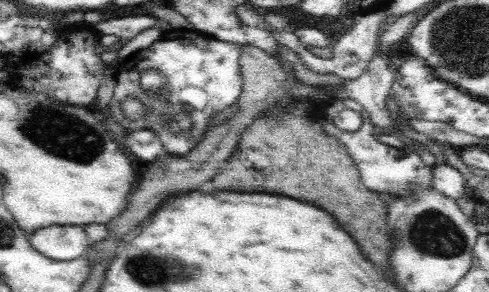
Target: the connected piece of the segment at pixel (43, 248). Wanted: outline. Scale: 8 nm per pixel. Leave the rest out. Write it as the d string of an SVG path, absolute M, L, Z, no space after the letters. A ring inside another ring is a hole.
M50 225L40 227L29 235L35 250L58 261L76 259L84 255L90 242L80 225Z

